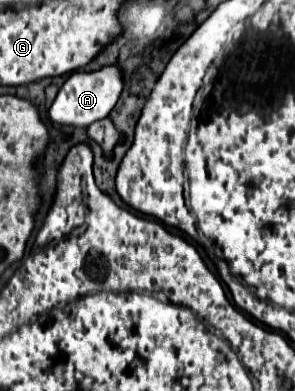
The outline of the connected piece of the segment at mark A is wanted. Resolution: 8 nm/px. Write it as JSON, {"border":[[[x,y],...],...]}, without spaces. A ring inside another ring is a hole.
{"border":[[[102,67],[98,71],[90,73],[72,73],[70,79],[62,85],[58,91],[54,103],[52,103],[52,121],[58,125],[70,125],[70,127],[88,127],[94,121],[100,121],[108,117],[108,113],[114,109],[118,97],[122,91],[122,73],[118,67]]]}

